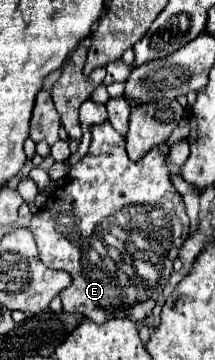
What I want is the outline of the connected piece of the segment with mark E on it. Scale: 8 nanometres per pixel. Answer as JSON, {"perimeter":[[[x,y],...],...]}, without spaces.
{"perimeter":[[[109,122],[91,126],[91,136],[93,140],[89,152],[71,168],[69,182],[55,188],[45,206],[33,214],[29,228],[37,242],[41,262],[47,268],[65,270],[73,276],[73,284],[59,294],[65,312],[83,314],[97,324],[103,324],[109,318],[143,322],[147,316],[151,316],[155,302],[169,280],[173,262],[177,260],[183,242],[189,238],[189,218],[185,204],[169,178],[169,144],[153,148],[141,166],[129,160],[123,138]]]}

